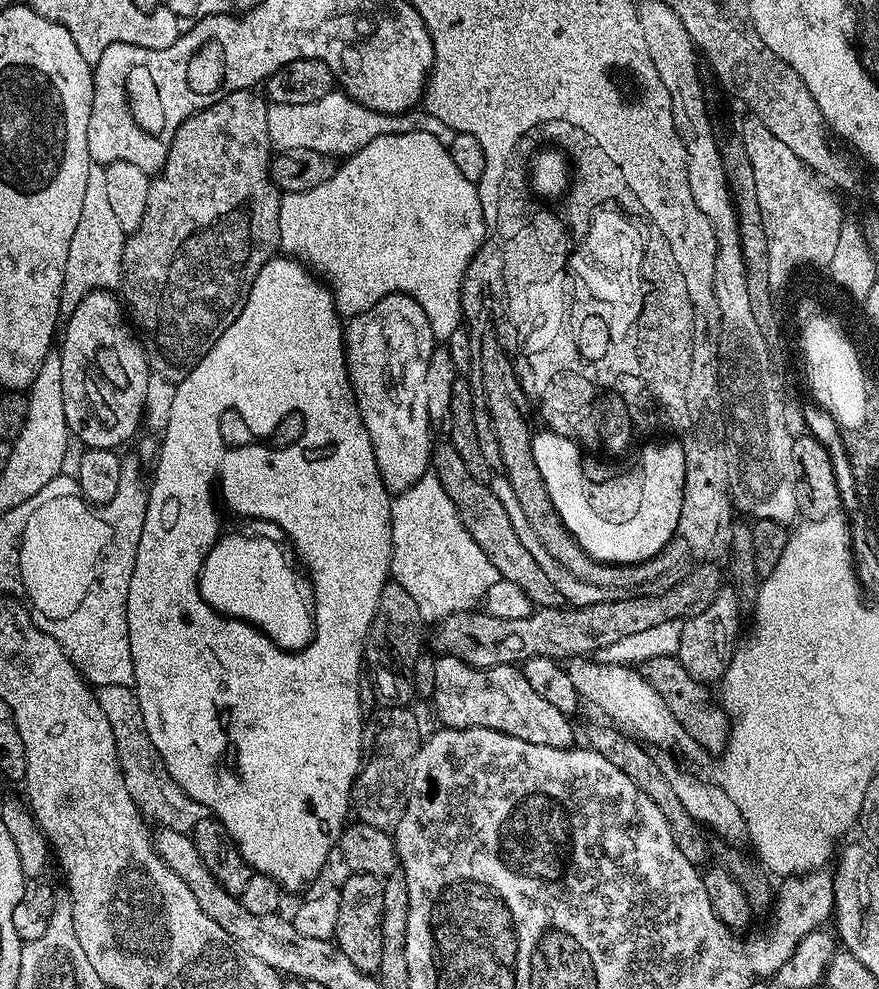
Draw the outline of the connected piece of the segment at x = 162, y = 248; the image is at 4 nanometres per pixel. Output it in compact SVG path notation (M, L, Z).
M252 90L243 92L229 92L226 98L214 102L210 107L203 108L194 113L174 134L170 150L166 154L166 162L160 167L160 171L151 177L146 198L146 214L142 214L142 222L130 233L124 241L124 253L122 254L123 287L128 287L128 304L126 300L126 312L138 333L138 339L144 346L144 357L148 359L148 367L153 373L168 379L174 385L180 384L198 362L210 350L212 341L218 339L242 314L242 310L248 301L250 286L254 286L254 278L277 255L280 246L280 227L278 226L278 214L280 213L280 197L282 195L276 183L270 175L270 165L274 159L274 145L268 129L268 110L263 95L255 96Z

